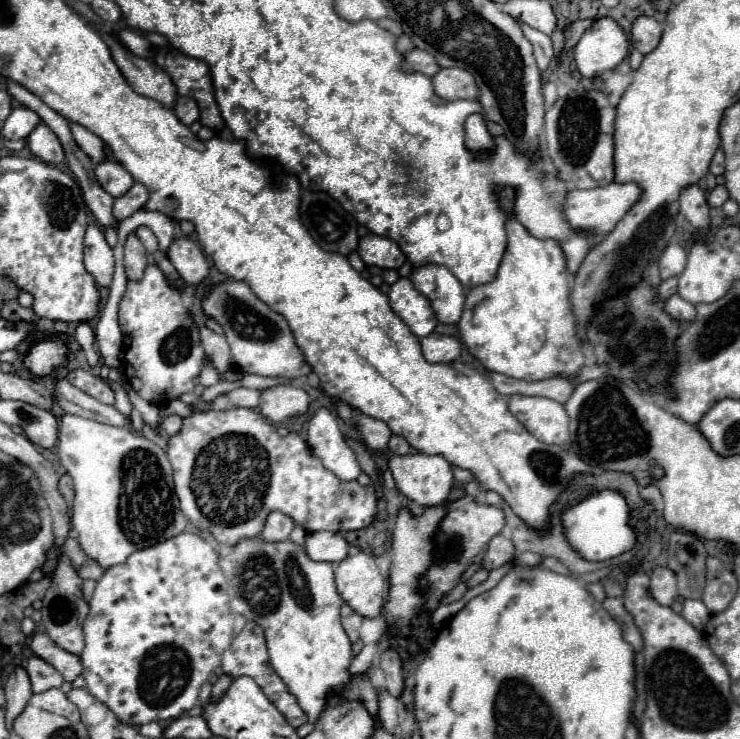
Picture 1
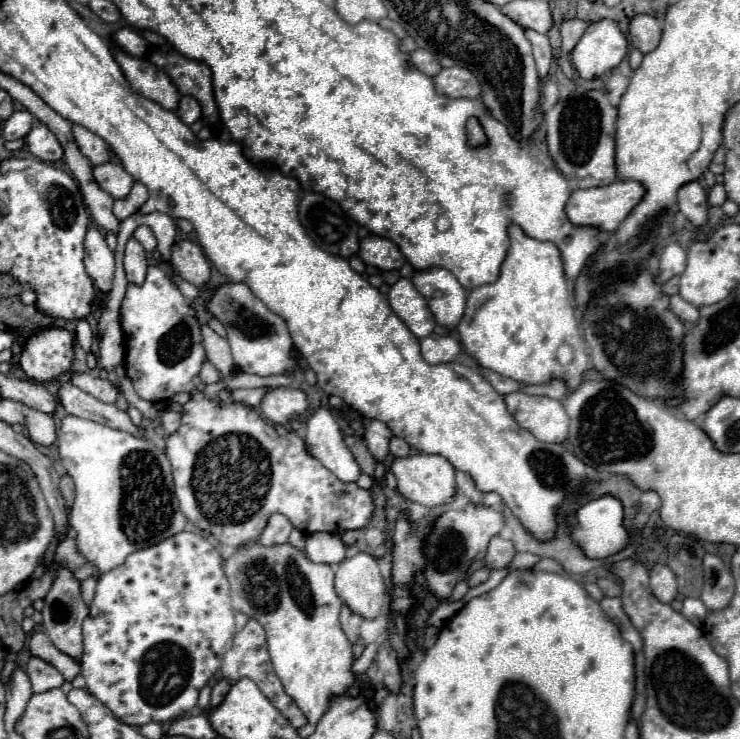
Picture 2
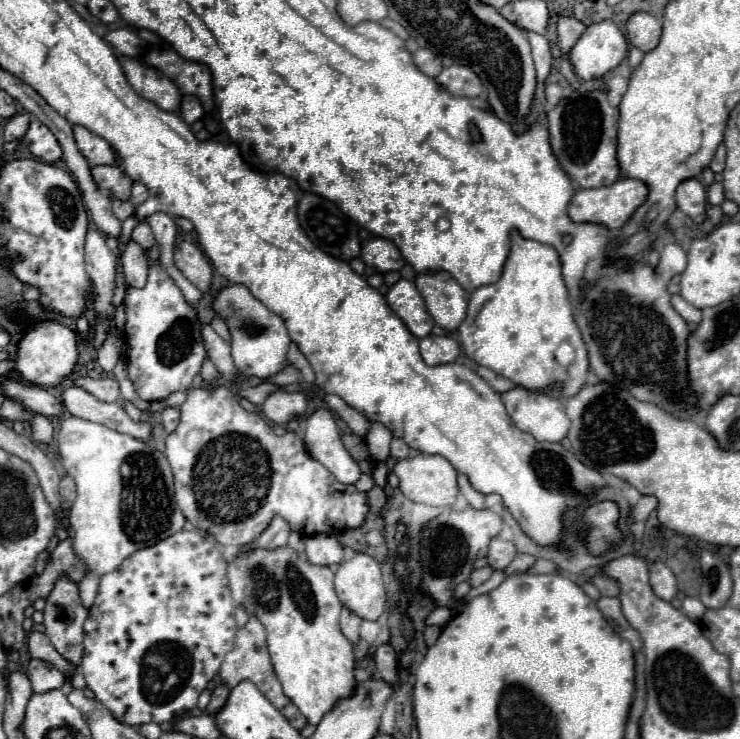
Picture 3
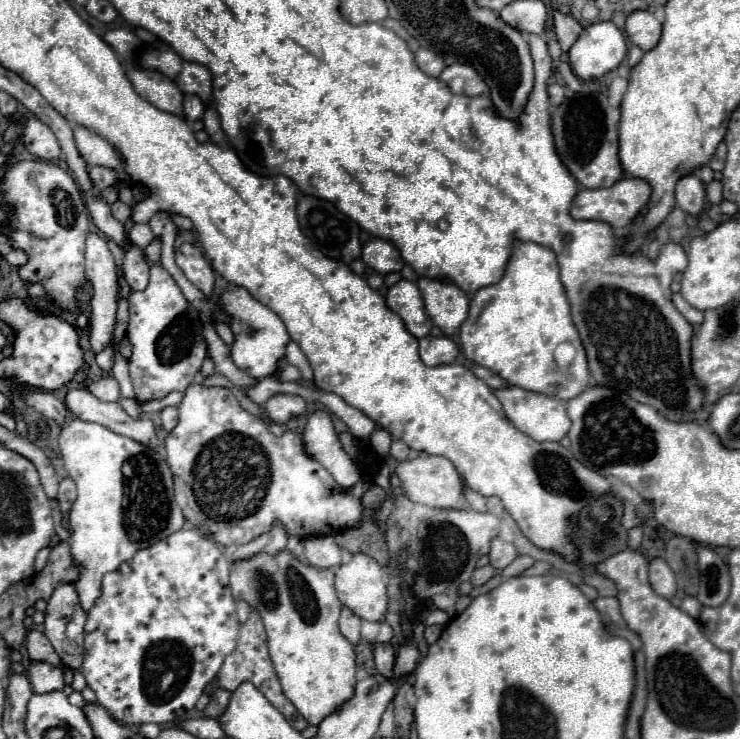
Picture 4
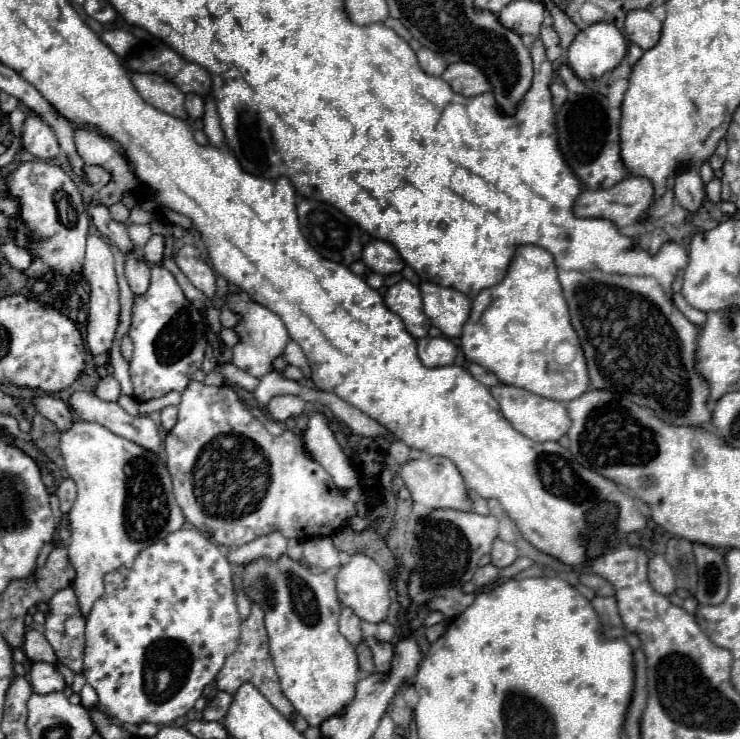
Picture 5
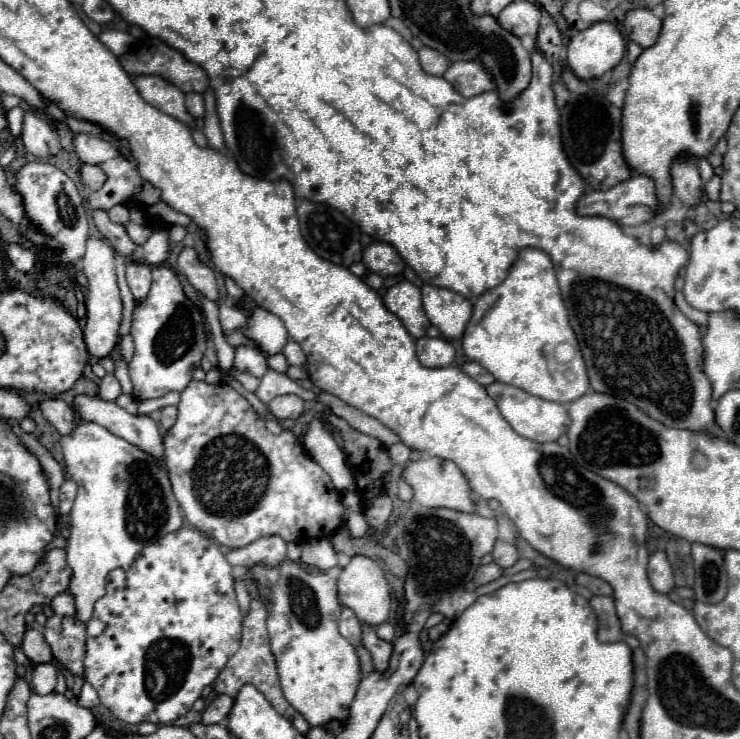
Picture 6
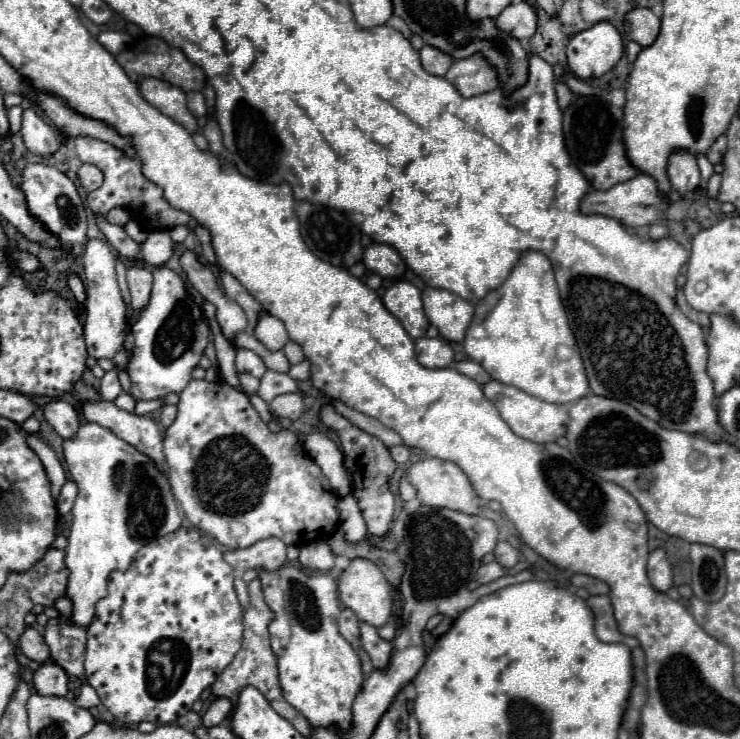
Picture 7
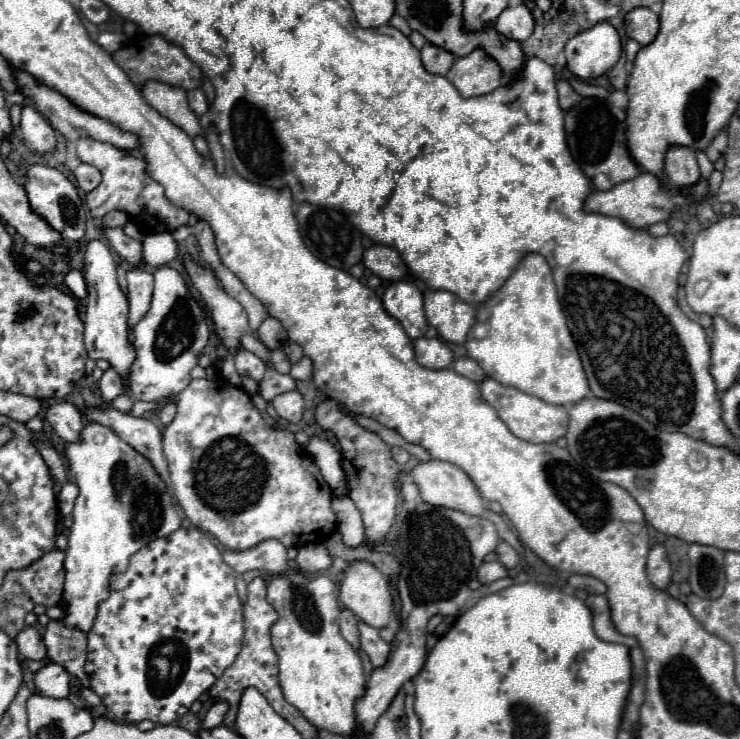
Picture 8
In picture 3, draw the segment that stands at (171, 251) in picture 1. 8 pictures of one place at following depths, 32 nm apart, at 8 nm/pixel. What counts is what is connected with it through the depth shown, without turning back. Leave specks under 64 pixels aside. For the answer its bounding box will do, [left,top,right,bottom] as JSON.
[174,242,212,292]

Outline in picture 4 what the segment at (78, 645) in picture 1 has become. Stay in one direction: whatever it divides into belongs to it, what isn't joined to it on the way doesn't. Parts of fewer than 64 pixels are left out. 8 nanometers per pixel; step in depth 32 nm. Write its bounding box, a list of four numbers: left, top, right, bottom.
[44,584,86,670]

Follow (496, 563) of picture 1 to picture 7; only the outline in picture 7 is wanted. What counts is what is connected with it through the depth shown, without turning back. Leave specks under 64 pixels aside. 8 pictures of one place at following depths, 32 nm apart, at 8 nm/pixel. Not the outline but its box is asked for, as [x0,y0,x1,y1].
[494,542,518,568]

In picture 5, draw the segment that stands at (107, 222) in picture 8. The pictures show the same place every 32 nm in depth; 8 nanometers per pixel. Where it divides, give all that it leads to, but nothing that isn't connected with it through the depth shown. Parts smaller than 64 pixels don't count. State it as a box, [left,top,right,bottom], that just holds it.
[110,202,130,224]

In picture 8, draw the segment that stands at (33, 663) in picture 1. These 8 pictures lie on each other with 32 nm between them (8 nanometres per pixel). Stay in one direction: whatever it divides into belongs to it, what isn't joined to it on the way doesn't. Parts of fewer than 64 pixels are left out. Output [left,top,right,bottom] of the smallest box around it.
[36,662,70,698]

